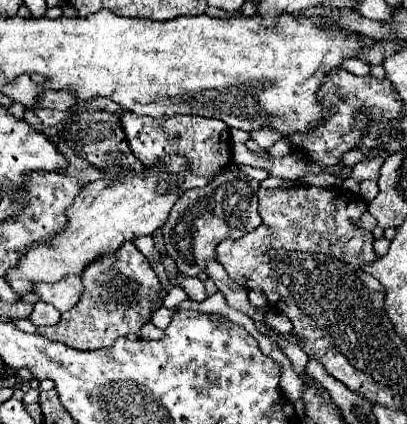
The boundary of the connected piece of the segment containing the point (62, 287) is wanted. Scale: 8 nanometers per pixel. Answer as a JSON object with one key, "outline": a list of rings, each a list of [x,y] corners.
{"outline":[[[67,275],[57,283],[35,283],[33,293],[39,297],[39,301],[53,305],[57,311],[71,309],[79,297],[81,297],[83,285],[77,275]]]}

